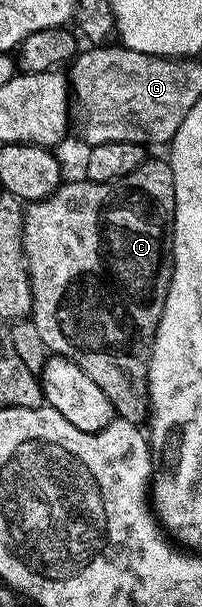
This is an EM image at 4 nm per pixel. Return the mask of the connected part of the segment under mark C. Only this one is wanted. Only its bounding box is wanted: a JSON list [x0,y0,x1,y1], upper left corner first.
[22,158,176,424]

